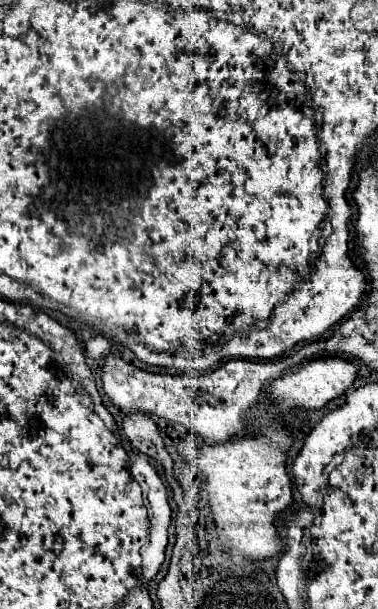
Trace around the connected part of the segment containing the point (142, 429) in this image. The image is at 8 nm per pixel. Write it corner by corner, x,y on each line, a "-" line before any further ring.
136,413
136,415
124,417
122,429
124,429
126,437
132,441
132,445
134,445
140,453
144,453
144,455
148,455
148,457
152,457
152,459
156,459
156,461
164,465
164,469
166,469
166,479
168,479
167,483
170,481
170,483
168,483
169,486
176,485
178,481
176,481
176,477
174,477
174,462
165,447
164,437
160,435
156,423
154,423
148,415

